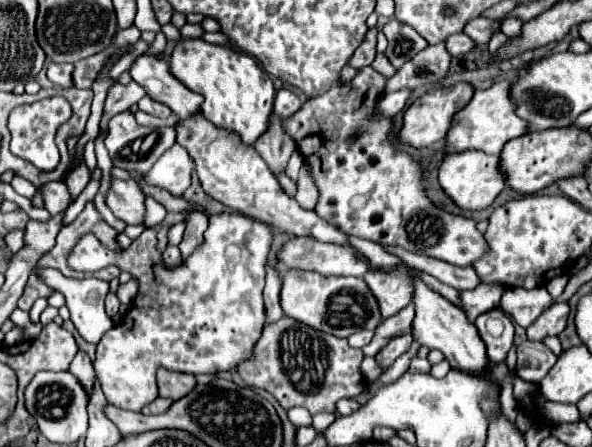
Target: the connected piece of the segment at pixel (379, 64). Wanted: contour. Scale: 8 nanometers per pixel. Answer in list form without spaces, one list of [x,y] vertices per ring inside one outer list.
[[[377,54],[377,58],[373,60],[373,64],[371,64],[371,66],[373,66],[373,70],[377,70],[379,74],[385,74],[387,78],[389,78],[389,76],[393,76],[393,74],[397,72],[397,70],[389,64],[389,60],[387,60],[387,56],[385,56],[385,54]]]

